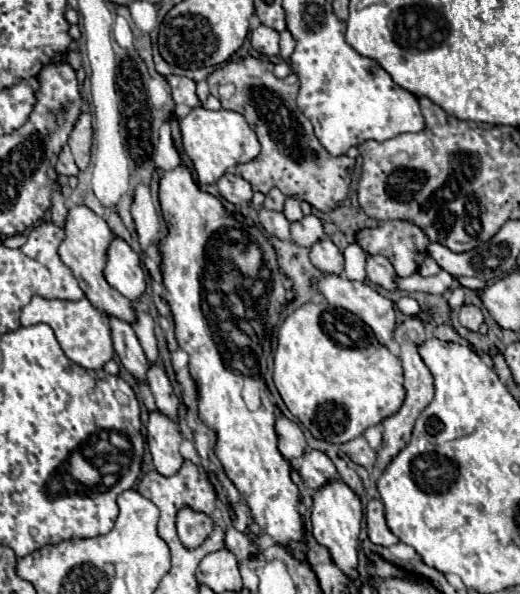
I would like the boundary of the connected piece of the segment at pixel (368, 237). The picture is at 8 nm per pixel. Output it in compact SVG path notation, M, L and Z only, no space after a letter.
M389 220L357 232L357 244L371 256L385 256L395 266L397 276L407 278L413 276L427 258L429 238L425 238L425 232L413 226L413 222Z

